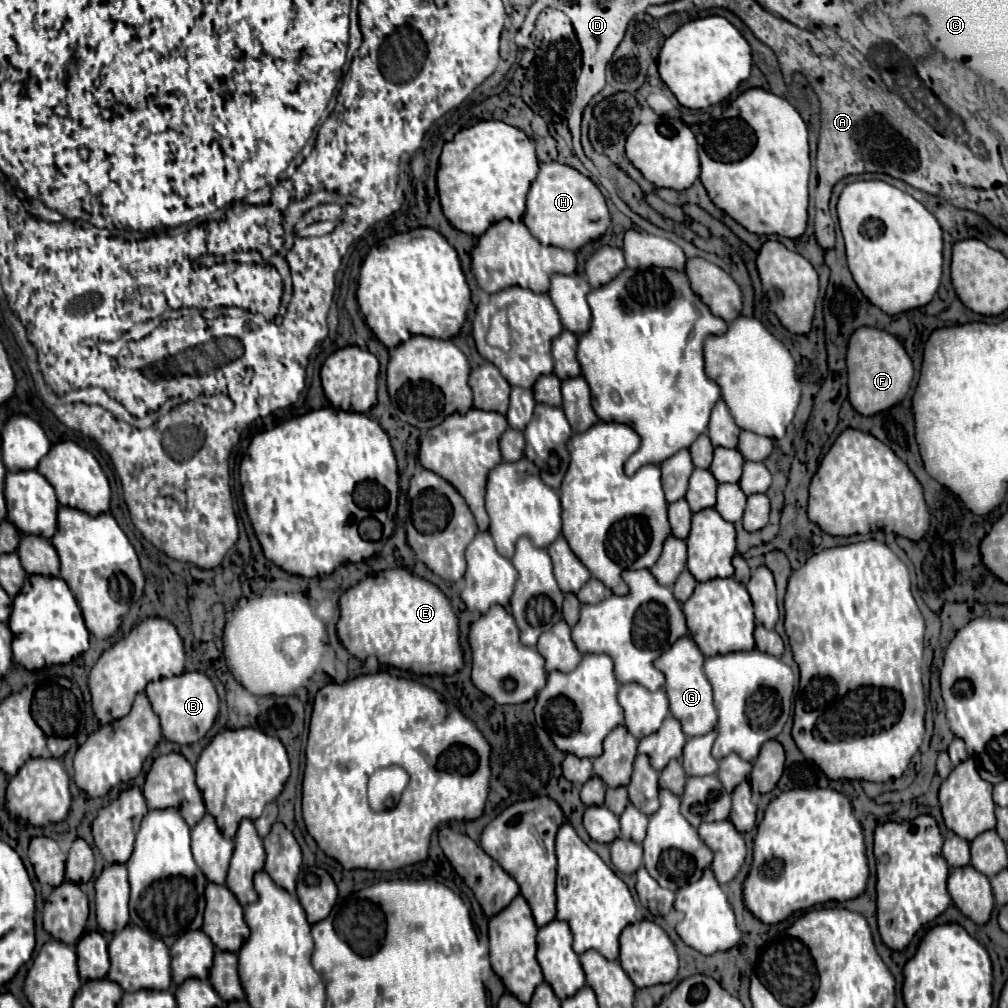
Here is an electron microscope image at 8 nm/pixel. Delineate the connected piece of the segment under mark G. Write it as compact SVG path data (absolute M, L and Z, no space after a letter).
M684 636L676 640L676 644L654 662L654 666L666 676L666 694L670 700L670 712L674 714L674 718L680 720L686 736L704 736L704 732L714 730L718 722L718 712L712 702L712 686L704 674L704 660L706 658L696 648L694 640L690 636Z

